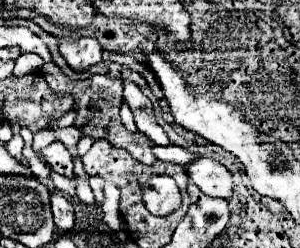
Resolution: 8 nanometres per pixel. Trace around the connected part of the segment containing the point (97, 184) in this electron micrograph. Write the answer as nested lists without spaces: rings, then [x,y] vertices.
[[[90,177],[89,178],[89,185],[93,190],[93,194],[95,197],[95,209],[99,209],[102,205],[102,201],[104,198],[103,194],[103,183],[104,180],[101,177]]]

